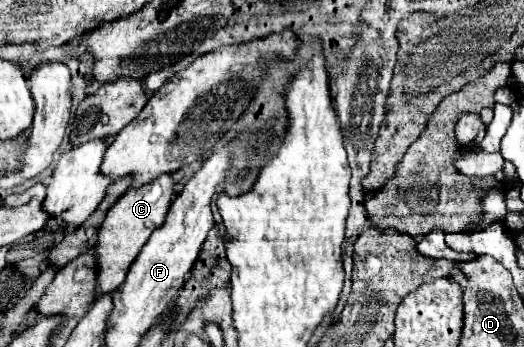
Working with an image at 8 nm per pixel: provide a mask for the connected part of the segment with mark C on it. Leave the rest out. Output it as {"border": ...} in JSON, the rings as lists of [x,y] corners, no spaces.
{"border":[[[164,174],[152,180],[152,184],[142,184],[140,188],[128,188],[126,194],[108,210],[106,220],[100,226],[100,236],[96,244],[98,268],[100,268],[100,284],[96,290],[96,298],[108,292],[114,292],[128,274],[132,260],[140,254],[140,248],[148,242],[148,236],[164,224],[168,208],[178,194],[178,180],[174,174]]]}

